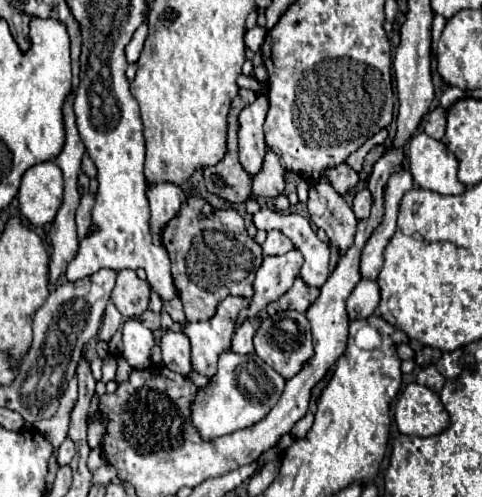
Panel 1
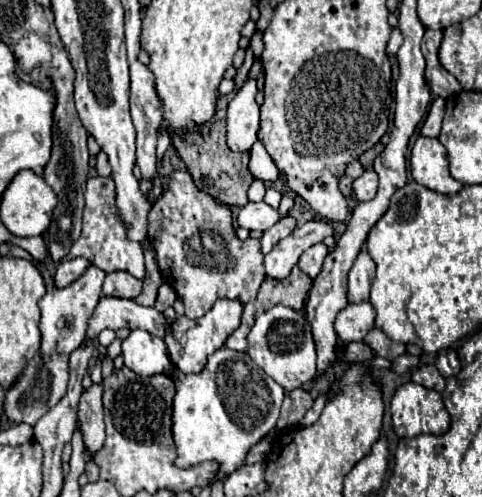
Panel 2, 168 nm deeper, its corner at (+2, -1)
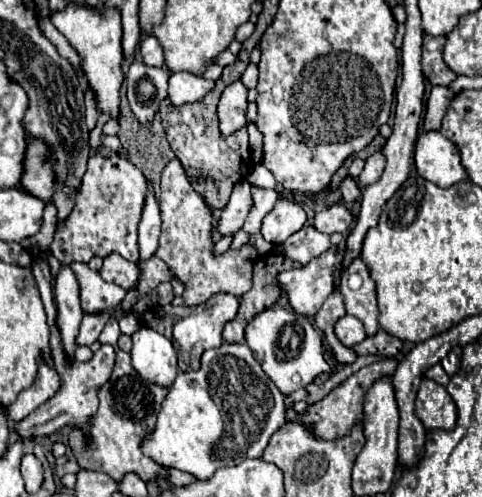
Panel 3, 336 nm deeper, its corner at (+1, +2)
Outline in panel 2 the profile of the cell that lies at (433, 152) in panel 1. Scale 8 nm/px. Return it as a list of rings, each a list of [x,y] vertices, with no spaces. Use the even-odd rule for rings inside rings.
[[[418,136],[410,152],[412,178],[440,194],[456,194],[462,184],[456,182],[448,172],[448,154],[438,138]]]

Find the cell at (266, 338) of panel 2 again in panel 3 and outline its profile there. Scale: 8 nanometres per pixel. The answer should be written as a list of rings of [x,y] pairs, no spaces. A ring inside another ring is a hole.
[[[275,305],[255,315],[253,321],[245,327],[245,341],[251,347],[255,359],[261,363],[267,377],[283,395],[307,387],[319,373],[329,373],[329,365],[323,357],[321,335],[313,329],[309,319],[289,309],[285,311],[285,307]]]

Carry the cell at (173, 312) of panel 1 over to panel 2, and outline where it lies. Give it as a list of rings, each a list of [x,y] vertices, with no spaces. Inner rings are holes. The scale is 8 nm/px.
[[[162,284],[162,286],[158,288],[158,298],[156,298],[154,308],[160,310],[160,312],[164,312],[166,308],[170,308],[170,306],[174,304],[174,300],[176,300],[176,292],[174,292],[174,288],[168,286],[168,284]]]

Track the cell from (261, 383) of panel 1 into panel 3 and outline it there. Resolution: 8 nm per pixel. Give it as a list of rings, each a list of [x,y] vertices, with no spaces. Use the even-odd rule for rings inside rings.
[[[223,343],[221,347],[209,349],[201,355],[201,367],[197,371],[181,371],[177,375],[161,403],[155,429],[141,441],[141,451],[163,467],[175,467],[191,473],[195,479],[211,479],[219,467],[261,457],[271,435],[287,421],[285,411],[283,393],[265,375],[259,361],[253,357],[253,351],[245,343]]]

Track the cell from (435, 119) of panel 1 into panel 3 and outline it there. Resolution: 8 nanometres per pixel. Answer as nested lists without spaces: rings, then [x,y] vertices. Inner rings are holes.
[[[433,87],[429,97],[427,97],[427,107],[425,107],[425,121],[423,129],[425,131],[437,131],[441,129],[443,115],[451,103],[455,93],[449,87]]]

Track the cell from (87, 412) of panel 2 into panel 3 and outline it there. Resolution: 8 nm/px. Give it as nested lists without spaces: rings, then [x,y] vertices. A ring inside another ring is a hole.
[[[35,257],[35,261],[33,261],[33,275],[37,279],[41,299],[43,299],[43,305],[45,305],[45,311],[47,311],[47,323],[51,327],[51,355],[53,355],[53,361],[55,361],[55,369],[61,377],[61,387],[47,403],[37,407],[37,411],[33,411],[25,419],[13,423],[13,431],[23,439],[31,439],[31,437],[39,437],[39,435],[51,435],[51,433],[55,433],[55,429],[61,429],[65,425],[91,427],[91,417],[96,413],[99,405],[97,387],[107,383],[107,379],[111,377],[111,369],[115,365],[115,351],[113,351],[111,345],[101,345],[101,349],[97,353],[93,353],[93,359],[87,361],[87,363],[73,361],[71,365],[65,365],[65,353],[61,349],[61,337],[59,337],[57,323],[55,323],[57,309],[55,309],[55,303],[53,303],[51,273],[49,273],[49,265],[45,261],[41,261],[39,257]]]

